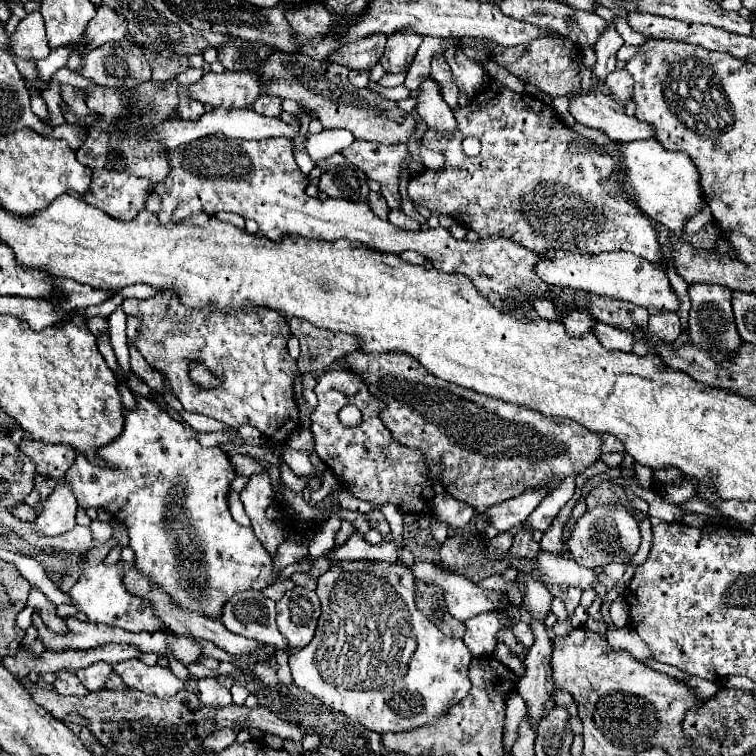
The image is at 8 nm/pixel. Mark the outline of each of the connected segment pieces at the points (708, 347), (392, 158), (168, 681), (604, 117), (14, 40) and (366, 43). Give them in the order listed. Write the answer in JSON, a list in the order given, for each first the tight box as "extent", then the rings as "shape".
[{"extent":[689,283,743,367],"shape":[[[693,283],[689,285],[689,295],[693,303],[689,313],[689,339],[693,345],[709,353],[719,367],[723,367],[727,361],[735,357],[735,353],[743,345],[743,339],[737,333],[733,309],[731,309],[731,289],[723,285],[713,285],[713,283]]]},{"extent":[343,141,409,209],"shape":[[[353,141],[351,147],[343,151],[347,161],[357,165],[369,179],[379,181],[381,185],[381,195],[387,199],[389,209],[399,209],[401,207],[401,195],[399,195],[399,169],[407,169],[409,163],[409,151],[403,143],[397,145],[381,145],[381,143],[371,143],[371,141]]]},{"extent":[113,659,185,699],"shape":[[[129,659],[123,663],[115,663],[113,665],[115,673],[119,673],[123,677],[123,681],[131,687],[131,689],[139,689],[143,693],[155,695],[159,699],[171,699],[173,695],[177,695],[179,691],[185,689],[185,683],[181,679],[177,679],[171,669],[161,667],[161,665],[145,665],[139,659]]]},{"extent":[569,93,655,143],"shape":[[[579,93],[569,101],[569,113],[575,121],[605,131],[617,143],[629,143],[643,137],[653,137],[655,131],[649,123],[627,117],[625,109],[613,97],[603,93]]]},{"extent":[9,11,49,59],"shape":[[[39,11],[19,21],[15,33],[11,35],[9,47],[11,53],[21,59],[45,59],[49,55],[45,25]]]},{"extent":[327,35,387,71],"shape":[[[369,35],[367,39],[359,39],[355,43],[339,47],[335,53],[327,57],[327,61],[343,65],[347,69],[369,71],[381,59],[385,43],[387,43],[385,35]]]}]

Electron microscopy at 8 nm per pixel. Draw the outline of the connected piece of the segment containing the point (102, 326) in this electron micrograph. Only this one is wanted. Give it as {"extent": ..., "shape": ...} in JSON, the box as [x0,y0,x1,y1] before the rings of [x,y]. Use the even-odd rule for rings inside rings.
{"extent":[87,317,108,336],"shape":[[[90,317],[87,319],[87,325],[89,330],[95,335],[98,336],[100,333],[105,332],[108,328],[107,319],[101,317]]]}

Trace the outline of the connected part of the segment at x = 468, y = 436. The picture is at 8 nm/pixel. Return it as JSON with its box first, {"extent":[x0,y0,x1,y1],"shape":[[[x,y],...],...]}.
{"extent":[345,351,601,513],"shape":[[[355,351],[347,355],[345,361],[367,381],[369,391],[385,401],[387,409],[381,413],[381,419],[391,431],[391,437],[399,445],[423,449],[427,465],[431,461],[441,461],[441,481],[445,491],[451,497],[469,503],[479,513],[521,495],[523,491],[535,489],[547,477],[563,481],[569,475],[583,473],[601,457],[601,437],[591,431],[583,431],[583,427],[573,419],[547,419],[545,415],[539,415],[539,411],[515,407],[449,381],[441,383],[441,379],[427,375],[411,355],[363,355],[361,351]]]}

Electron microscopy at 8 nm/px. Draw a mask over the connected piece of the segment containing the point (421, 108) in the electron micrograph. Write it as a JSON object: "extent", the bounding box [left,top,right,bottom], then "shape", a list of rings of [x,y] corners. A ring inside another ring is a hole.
{"extent":[415,77,455,135],"shape":[[[425,77],[419,85],[415,111],[429,125],[429,129],[437,129],[439,133],[445,133],[445,135],[449,135],[455,129],[453,111],[445,103],[439,85],[431,77]]]}

